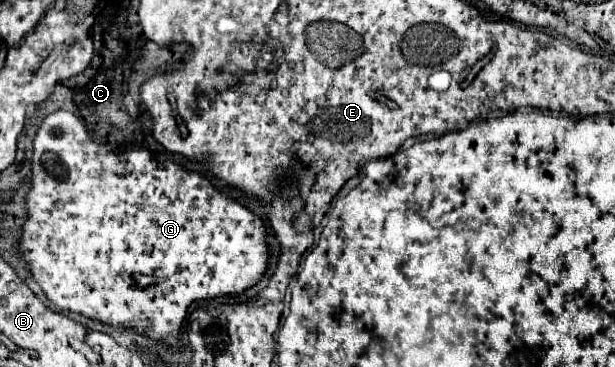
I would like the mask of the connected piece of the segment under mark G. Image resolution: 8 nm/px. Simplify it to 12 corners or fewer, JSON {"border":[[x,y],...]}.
{"border":[[64,110],[20,250],[58,310],[172,348],[262,218]]}

